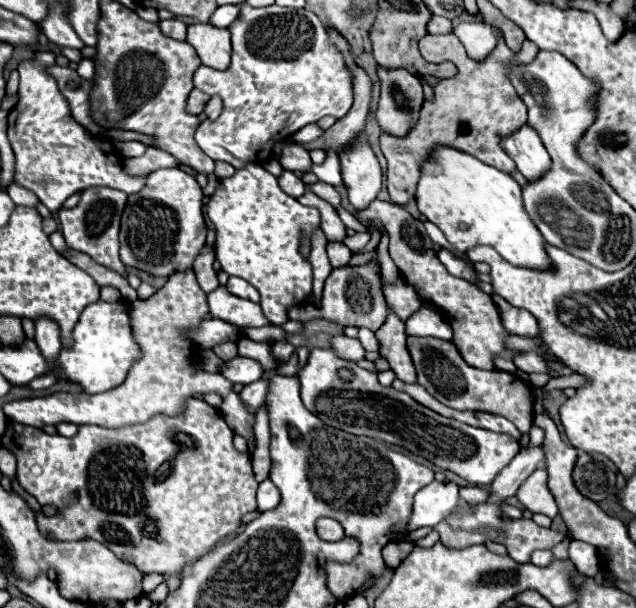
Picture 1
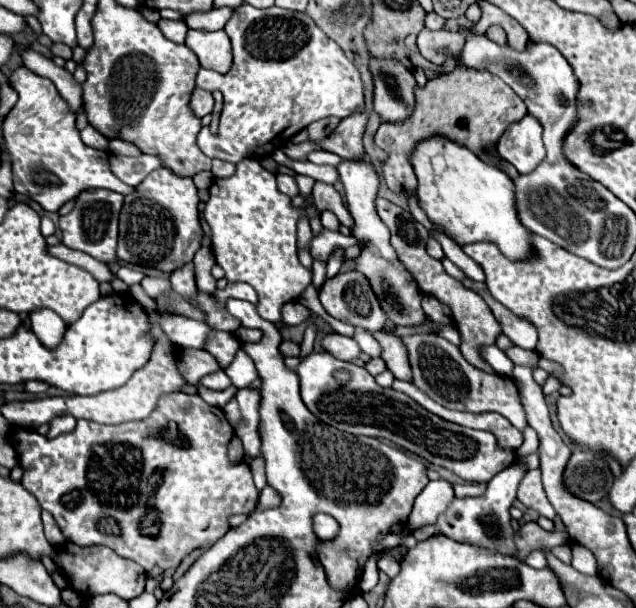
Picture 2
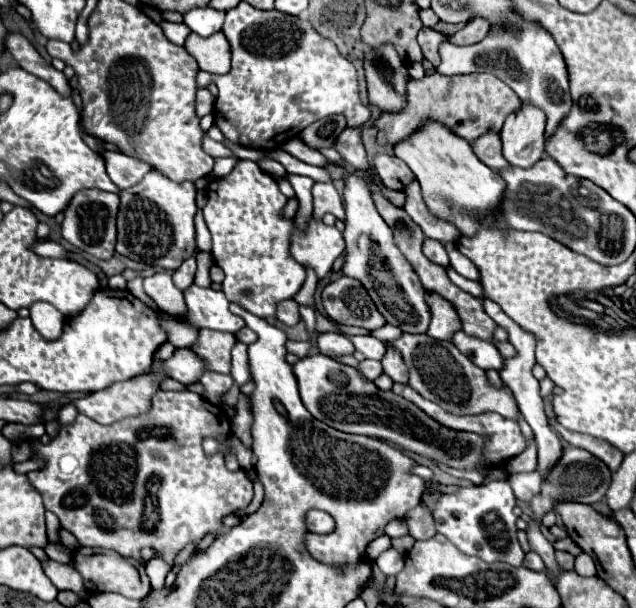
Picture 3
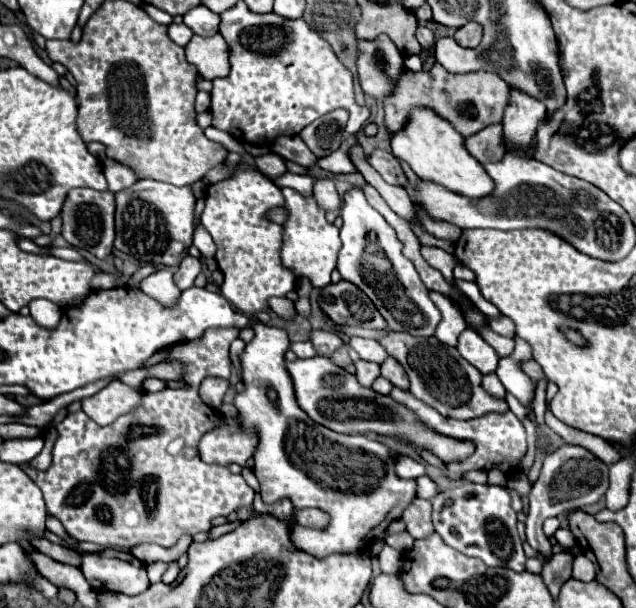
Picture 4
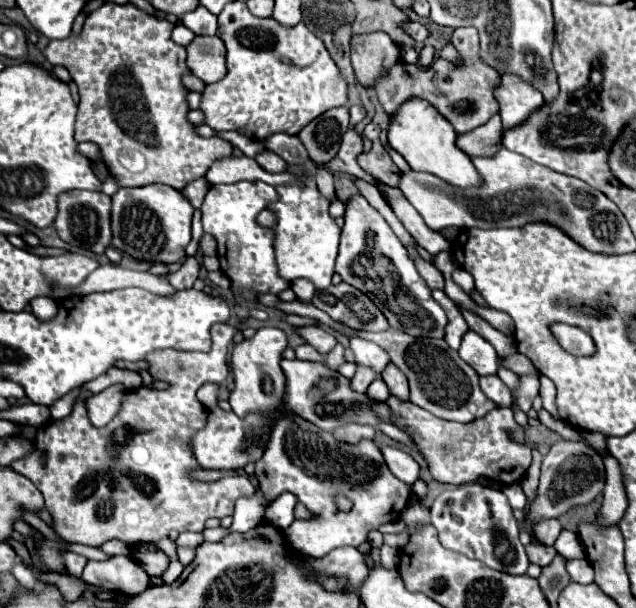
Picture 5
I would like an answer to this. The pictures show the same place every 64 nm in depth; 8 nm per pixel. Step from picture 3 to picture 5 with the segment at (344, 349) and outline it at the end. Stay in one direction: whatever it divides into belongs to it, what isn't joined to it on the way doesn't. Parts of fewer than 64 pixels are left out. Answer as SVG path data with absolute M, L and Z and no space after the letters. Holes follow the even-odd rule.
M302 326L302 328L296 328L296 332L298 332L298 336L304 338L304 342L312 344L322 354L328 354L336 346L336 338L320 326Z

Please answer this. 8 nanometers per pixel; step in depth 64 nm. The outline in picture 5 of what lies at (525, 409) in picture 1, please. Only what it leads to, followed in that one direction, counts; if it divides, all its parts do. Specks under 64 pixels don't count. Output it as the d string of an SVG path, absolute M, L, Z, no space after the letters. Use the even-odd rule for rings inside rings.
M388 328L378 334L356 330L354 336L370 340L384 348L392 358L392 364L398 366L410 382L410 402L420 408L426 408L434 416L454 422L472 422L496 408L496 404L488 400L480 390L478 374L444 340L412 338L406 332L394 328Z

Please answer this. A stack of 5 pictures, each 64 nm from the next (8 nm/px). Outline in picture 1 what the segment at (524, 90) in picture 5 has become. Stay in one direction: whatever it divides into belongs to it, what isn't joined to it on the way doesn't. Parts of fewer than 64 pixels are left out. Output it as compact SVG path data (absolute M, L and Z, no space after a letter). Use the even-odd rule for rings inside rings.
M526 122L524 128L508 134L500 142L502 150L514 160L518 172L528 180L536 180L550 168L550 156L538 136L538 132Z

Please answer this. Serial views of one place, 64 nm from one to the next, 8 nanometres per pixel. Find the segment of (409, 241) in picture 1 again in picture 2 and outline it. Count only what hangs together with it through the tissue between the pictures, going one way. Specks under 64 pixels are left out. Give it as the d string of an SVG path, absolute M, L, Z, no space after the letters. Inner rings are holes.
M376 198L376 208L378 208L378 214L382 216L382 222L390 228L392 232L392 246L394 250L398 252L398 258L400 262L408 268L408 272L416 278L420 290L424 294L430 294L430 296L436 296L440 302L448 304L452 308L452 316L454 316L454 326L458 328L458 332L462 334L462 346L460 346L460 352L462 356L474 364L476 368L484 370L484 372L494 372L492 366L488 366L482 358L480 358L480 348L482 346L490 346L496 342L496 336L500 334L500 324L496 322L496 318L492 316L490 308L486 306L486 302L472 290L464 288L462 284L458 284L458 280L452 280L446 270L442 268L442 262L440 260L434 260L428 256L426 252L426 242L430 238L428 230L418 224L412 214L384 198Z

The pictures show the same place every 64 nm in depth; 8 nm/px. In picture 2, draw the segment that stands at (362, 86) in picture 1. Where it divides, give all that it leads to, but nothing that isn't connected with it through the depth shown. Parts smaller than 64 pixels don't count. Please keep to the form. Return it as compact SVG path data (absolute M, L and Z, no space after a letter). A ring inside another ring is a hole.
M354 114L340 122L340 126L328 136L328 140L320 142L322 148L328 152L338 154L342 160L362 160L364 148L362 148L362 134L366 126L368 116Z

